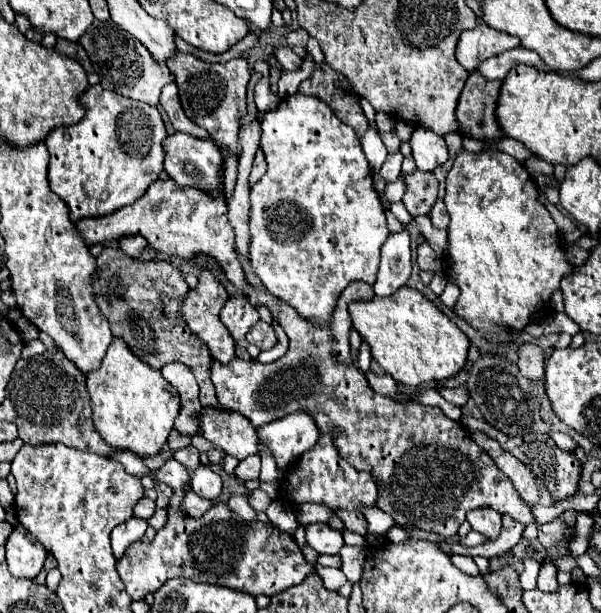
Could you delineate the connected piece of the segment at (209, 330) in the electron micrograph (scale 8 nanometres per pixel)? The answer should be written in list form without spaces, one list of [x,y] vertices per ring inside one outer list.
[[[201,272],[197,288],[195,288],[195,290],[189,290],[189,292],[187,292],[187,298],[185,298],[183,302],[173,300],[173,298],[167,298],[167,296],[161,298],[161,300],[163,300],[165,314],[167,314],[167,316],[173,316],[173,318],[183,318],[183,320],[189,324],[191,332],[197,334],[197,336],[209,346],[213,358],[219,360],[221,364],[227,364],[227,362],[231,362],[231,360],[235,358],[235,340],[231,338],[229,330],[227,330],[227,328],[223,326],[223,322],[219,320],[219,312],[221,312],[223,304],[227,302],[227,298],[229,298],[229,296],[227,296],[223,284],[221,284],[213,274],[209,274],[209,272]]]

